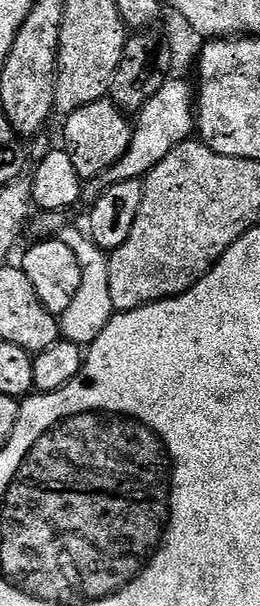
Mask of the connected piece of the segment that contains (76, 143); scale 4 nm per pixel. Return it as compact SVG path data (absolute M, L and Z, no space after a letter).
M110 99L90 103L63 118L64 141L62 145L67 149L70 159L74 159L74 167L78 167L80 178L103 178L108 170L120 160L120 156L132 143L134 125L127 119L129 120L125 110L115 105Z

